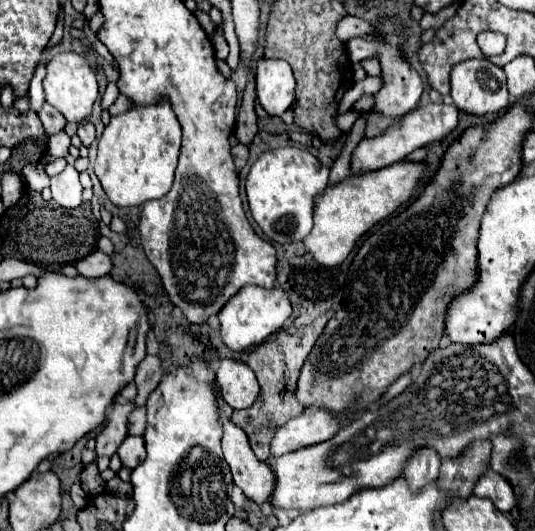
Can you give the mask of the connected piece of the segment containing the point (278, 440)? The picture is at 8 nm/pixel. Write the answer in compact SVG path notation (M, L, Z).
M306 408L300 416L286 422L282 428L276 430L272 438L270 456L284 456L288 452L300 450L304 446L320 444L330 440L344 424L324 408Z

